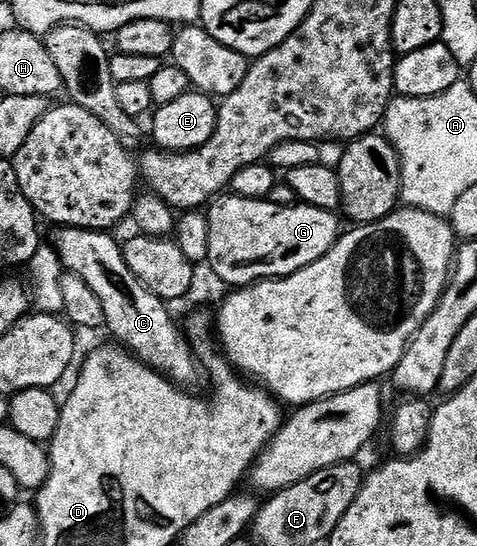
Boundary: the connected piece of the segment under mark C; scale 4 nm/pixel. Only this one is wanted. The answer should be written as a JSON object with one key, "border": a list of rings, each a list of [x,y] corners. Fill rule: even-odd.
{"border":[[[57,226],[50,238],[50,244],[56,251],[63,270],[69,275],[82,277],[94,297],[102,301],[104,327],[113,335],[117,344],[131,351],[137,359],[159,371],[171,383],[181,389],[196,389],[202,379],[202,364],[192,349],[191,342],[183,330],[176,328],[172,315],[168,312],[169,304],[150,293],[130,273],[126,265],[123,246],[115,243],[107,231],[91,231],[81,227]]]}

